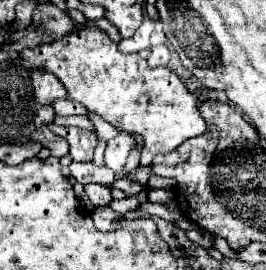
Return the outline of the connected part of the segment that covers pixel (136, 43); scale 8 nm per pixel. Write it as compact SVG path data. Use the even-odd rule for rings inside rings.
M146 19L130 39L122 39L120 41L120 51L122 53L138 53L142 49L148 49L150 47L152 29L154 29L154 21Z

